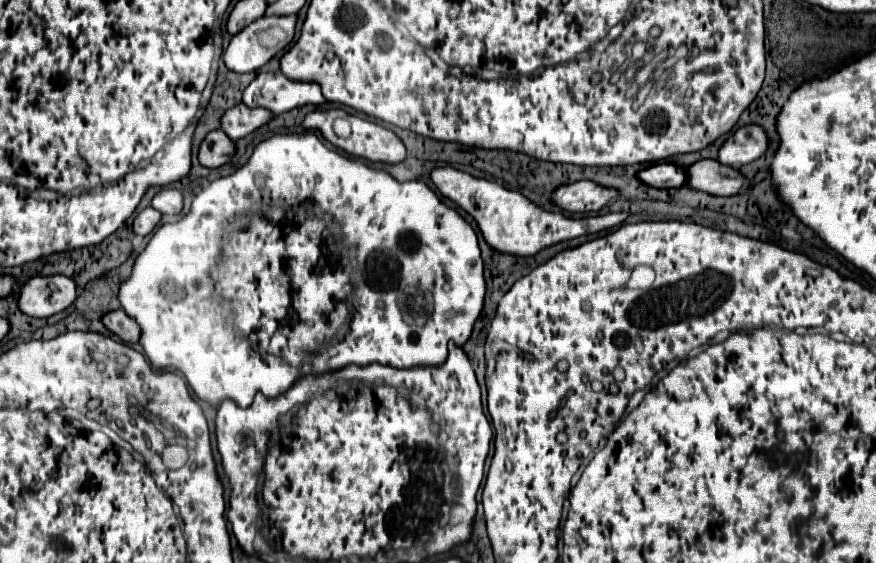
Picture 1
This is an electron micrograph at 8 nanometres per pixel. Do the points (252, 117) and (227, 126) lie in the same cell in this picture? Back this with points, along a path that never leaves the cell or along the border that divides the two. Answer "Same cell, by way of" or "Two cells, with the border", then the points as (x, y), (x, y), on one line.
Same cell, by way of (248, 128)

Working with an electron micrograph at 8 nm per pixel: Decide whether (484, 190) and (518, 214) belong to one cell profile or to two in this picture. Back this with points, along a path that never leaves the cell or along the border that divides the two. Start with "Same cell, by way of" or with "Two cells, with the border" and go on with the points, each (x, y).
Same cell, by way of (516, 211)

